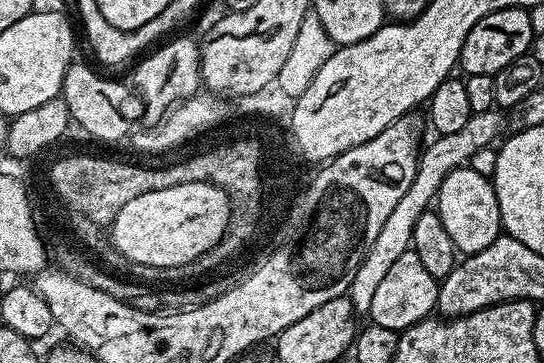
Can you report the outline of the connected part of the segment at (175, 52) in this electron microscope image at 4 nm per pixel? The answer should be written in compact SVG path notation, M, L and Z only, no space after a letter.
M172 38L170 41L167 41L172 41L172 43L164 42L162 45L156 46L154 50L144 54L142 58L134 64L134 67L136 66L135 87L139 90L140 97L143 98L144 124L154 125L160 123L163 116L166 115L176 103L182 103L183 100L191 98L192 95L200 90L200 44L198 42L194 43L191 39L174 39L175 38Z

